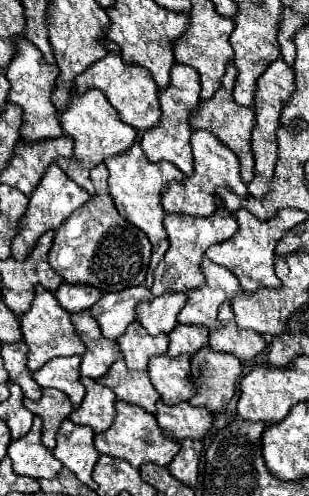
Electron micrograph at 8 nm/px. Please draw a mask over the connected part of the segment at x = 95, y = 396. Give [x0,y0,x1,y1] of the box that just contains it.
[68,377,116,433]

